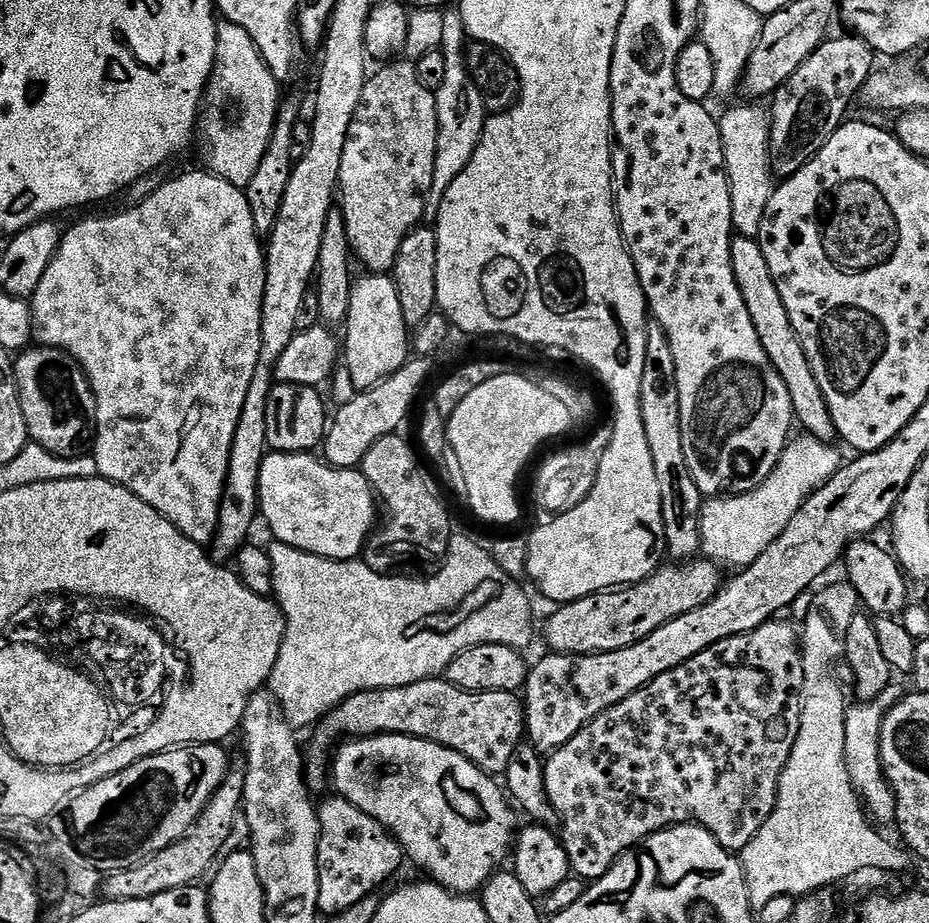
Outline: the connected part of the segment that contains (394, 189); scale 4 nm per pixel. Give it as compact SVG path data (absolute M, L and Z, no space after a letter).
M397 58L371 73L362 90L362 102L350 122L346 150L342 150L342 170L338 185L338 208L344 213L352 255L372 274L391 273L396 265L402 238L424 219L426 198L434 182L435 152L438 150L438 110L436 94L426 90L418 79L415 63Z

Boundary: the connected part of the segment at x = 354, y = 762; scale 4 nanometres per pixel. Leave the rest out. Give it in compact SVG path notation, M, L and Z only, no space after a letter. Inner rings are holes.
M385 734L352 738L339 745L330 764L330 776L339 795L358 806L358 810L370 814L370 818L382 822L404 849L405 857L422 871L429 872L432 875L429 877L449 892L479 893L513 851L518 835L517 809L510 803L501 781L483 772L458 750L418 736Z

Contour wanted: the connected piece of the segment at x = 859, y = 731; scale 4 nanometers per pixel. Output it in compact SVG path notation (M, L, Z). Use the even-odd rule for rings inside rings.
M893 682L886 686L886 690L882 690L882 694L878 694L878 698L853 703L846 714L846 766L856 788L856 795L877 825L891 825L896 819L896 795L882 766L880 735L888 712L905 695L906 689L899 682Z

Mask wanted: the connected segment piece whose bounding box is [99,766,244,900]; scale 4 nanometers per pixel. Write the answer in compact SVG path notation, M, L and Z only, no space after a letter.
M232 766L229 767L222 786L218 786L192 829L183 838L166 850L154 854L149 860L143 860L137 868L107 873L103 877L99 895L104 900L152 900L154 894L166 894L166 890L187 888L200 882L204 875L207 877L213 871L214 865L229 847L228 839L236 828L236 819L241 819L243 807L244 769Z

